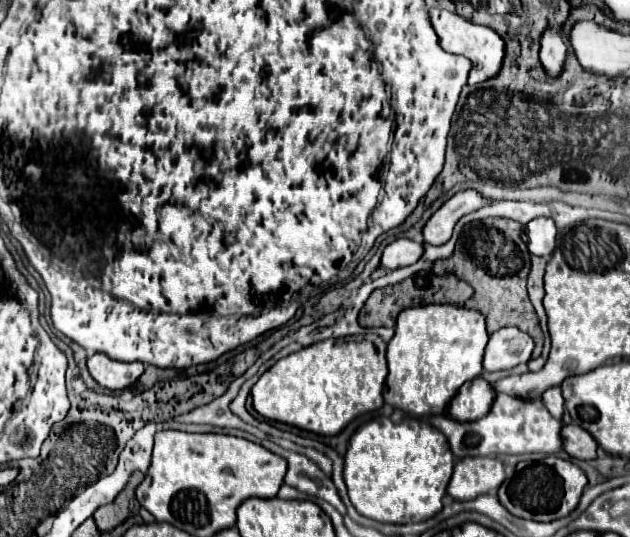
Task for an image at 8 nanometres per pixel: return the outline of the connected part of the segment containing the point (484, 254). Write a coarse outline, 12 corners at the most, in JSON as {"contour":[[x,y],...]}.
{"contour":[[486,218],[462,228],[446,260],[474,286],[466,306],[490,334],[542,342],[526,292],[524,226]]}

